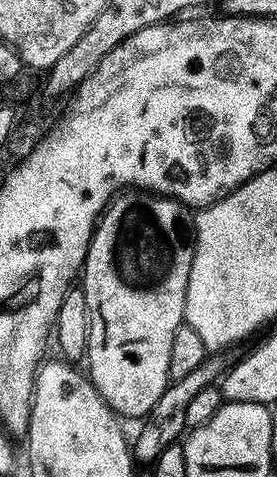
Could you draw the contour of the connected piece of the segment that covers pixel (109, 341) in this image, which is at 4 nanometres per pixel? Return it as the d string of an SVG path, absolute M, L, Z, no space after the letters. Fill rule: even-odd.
M128 191L111 202L107 212L103 214L103 220L95 229L95 238L89 247L85 272L81 277L81 287L87 296L89 319L91 320L89 347L85 361L86 364L91 364L89 376L97 387L97 391L107 400L111 410L120 418L139 417L138 419L146 419L150 417L153 407L157 407L157 403L161 403L161 395L165 395L168 385L172 384L171 372L169 371L169 354L173 352L173 338L177 336L179 328L185 324L189 275L193 275L194 258L195 227L192 210L171 197L161 197L146 191Z

